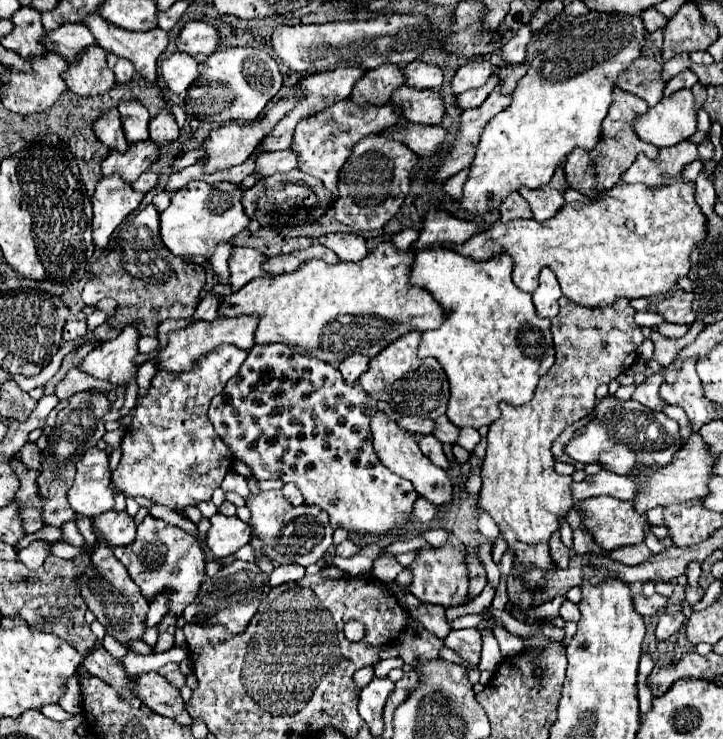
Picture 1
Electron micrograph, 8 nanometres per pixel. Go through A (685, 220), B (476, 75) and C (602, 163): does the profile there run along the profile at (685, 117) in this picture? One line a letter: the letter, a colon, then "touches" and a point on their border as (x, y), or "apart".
A: apart
B: apart
C: touches (634, 128)

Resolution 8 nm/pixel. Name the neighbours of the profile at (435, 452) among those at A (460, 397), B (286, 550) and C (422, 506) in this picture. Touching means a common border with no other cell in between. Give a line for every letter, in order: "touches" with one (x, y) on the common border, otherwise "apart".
A: apart
B: apart
C: apart

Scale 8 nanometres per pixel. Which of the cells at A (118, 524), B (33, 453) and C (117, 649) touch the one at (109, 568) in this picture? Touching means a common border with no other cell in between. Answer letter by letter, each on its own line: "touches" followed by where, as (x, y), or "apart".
A: touches (106, 542)
B: apart
C: touches (117, 639)

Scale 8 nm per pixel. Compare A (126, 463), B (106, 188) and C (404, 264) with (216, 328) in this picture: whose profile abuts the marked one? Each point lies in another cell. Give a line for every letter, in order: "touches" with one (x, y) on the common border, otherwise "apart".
A: touches (202, 356)
B: apart
C: touches (244, 314)

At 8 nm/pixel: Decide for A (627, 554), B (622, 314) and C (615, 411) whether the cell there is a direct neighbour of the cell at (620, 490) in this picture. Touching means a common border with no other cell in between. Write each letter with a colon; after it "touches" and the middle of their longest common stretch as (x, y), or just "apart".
A: apart
B: touches (571, 493)
C: touches (614, 472)

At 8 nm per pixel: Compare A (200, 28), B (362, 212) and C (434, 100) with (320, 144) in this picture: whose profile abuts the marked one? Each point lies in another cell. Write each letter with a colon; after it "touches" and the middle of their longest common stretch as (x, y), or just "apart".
A: apart
B: touches (347, 161)
C: touches (397, 110)

